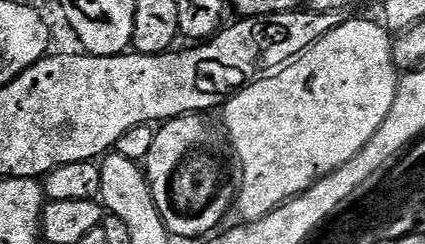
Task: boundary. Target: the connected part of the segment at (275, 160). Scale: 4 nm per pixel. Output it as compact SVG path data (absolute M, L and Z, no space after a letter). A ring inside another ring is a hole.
M348 17L277 76L255 82L227 99L221 110L221 122L241 167L237 214L239 210L244 223L261 220L290 198L304 194L314 182L320 182L325 175L353 160L369 135L378 132L385 116L389 116L389 108L393 108L401 77L395 66L392 41L386 25L378 26L367 18ZM331 130L339 130L343 142L331 142Z

